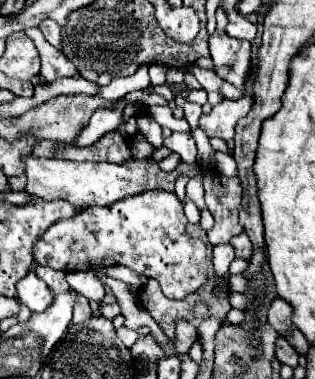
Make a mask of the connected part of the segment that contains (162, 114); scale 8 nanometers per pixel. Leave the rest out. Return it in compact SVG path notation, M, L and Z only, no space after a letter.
M150 105L148 107L148 113L162 125L162 127L168 127L170 131L182 131L182 133L190 133L190 125L188 121L182 117L182 119L176 119L172 115L172 109L168 105Z

